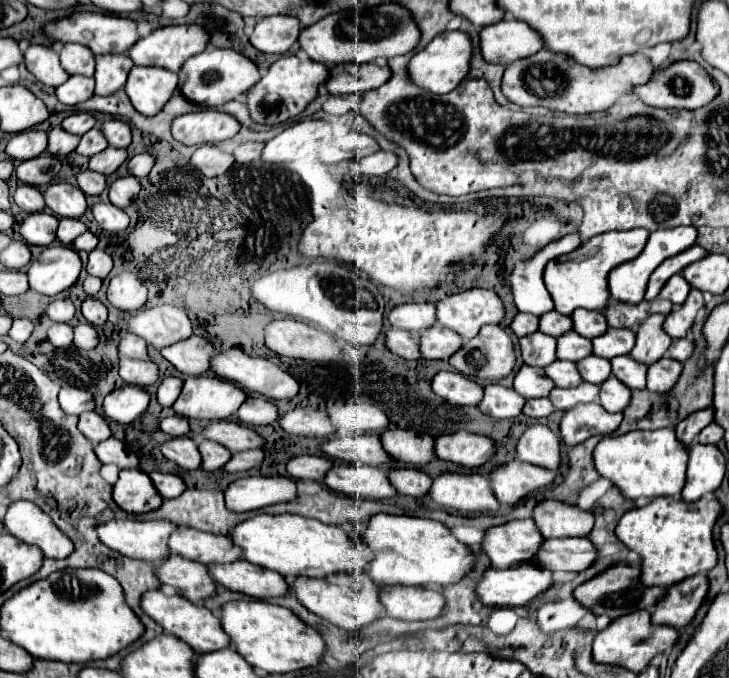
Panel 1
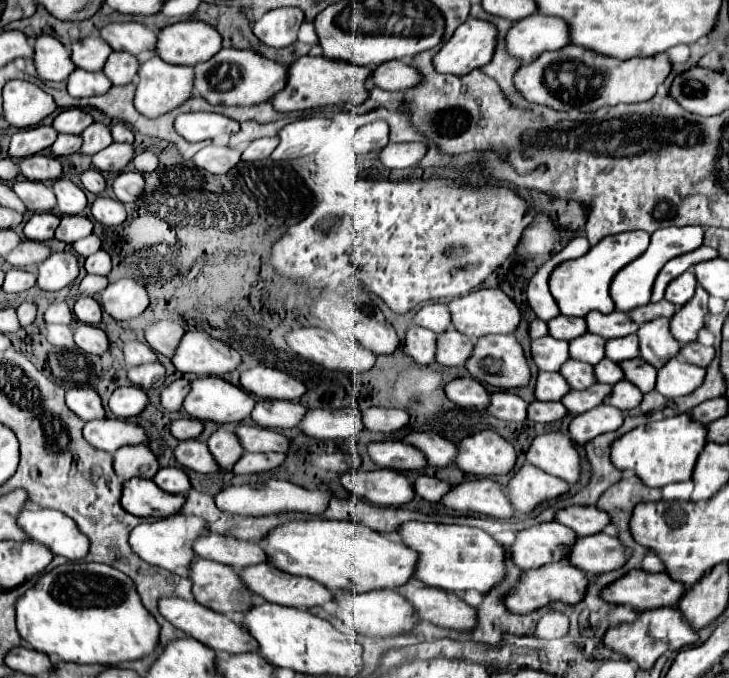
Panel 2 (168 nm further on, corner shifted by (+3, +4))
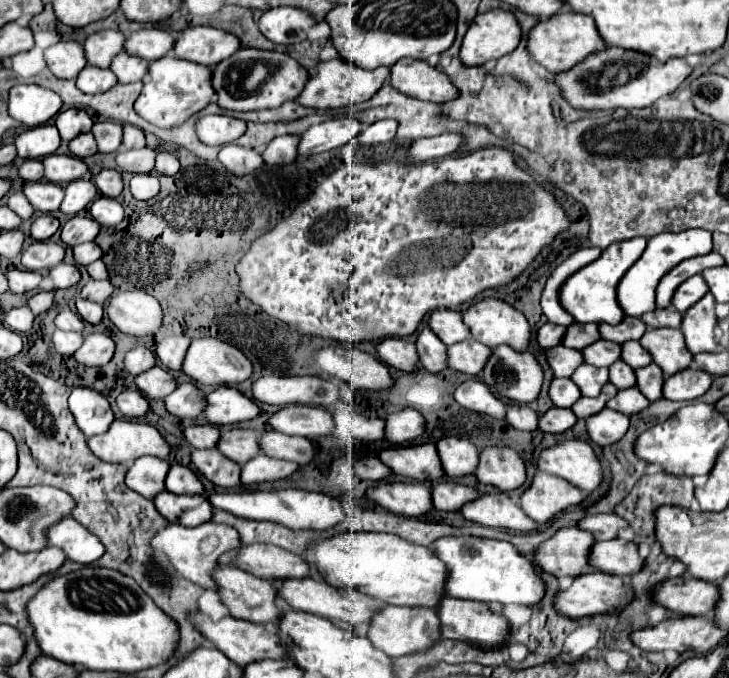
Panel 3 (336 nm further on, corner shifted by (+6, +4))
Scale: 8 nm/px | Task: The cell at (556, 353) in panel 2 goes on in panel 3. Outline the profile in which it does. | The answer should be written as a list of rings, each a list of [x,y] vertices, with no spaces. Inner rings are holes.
[[[565,345],[547,351],[547,361],[555,371],[555,377],[571,377],[579,365],[585,363],[583,353],[577,353]]]

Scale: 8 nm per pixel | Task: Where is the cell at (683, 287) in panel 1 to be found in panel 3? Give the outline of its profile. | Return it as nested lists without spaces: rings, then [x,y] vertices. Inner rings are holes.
[[[693,275],[689,277],[689,281],[679,285],[677,293],[673,295],[673,305],[683,313],[689,307],[693,307],[707,291],[709,291],[709,285],[705,283],[705,279],[701,275]]]

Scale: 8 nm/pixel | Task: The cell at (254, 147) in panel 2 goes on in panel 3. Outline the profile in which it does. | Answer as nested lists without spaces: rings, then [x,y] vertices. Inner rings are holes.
[[[281,135],[275,137],[263,151],[263,159],[269,165],[291,165],[297,161],[299,135]]]

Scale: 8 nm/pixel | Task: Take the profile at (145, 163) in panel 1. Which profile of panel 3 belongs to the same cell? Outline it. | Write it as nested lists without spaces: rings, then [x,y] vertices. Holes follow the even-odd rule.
[[[159,153],[155,171],[161,175],[177,175],[181,171],[181,161],[173,153]]]

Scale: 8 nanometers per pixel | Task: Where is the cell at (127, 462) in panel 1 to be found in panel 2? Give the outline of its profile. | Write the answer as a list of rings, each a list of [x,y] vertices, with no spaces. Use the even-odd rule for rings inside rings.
[[[124,445],[112,453],[112,459],[114,471],[122,481],[128,477],[152,479],[158,469],[158,461],[146,445]]]

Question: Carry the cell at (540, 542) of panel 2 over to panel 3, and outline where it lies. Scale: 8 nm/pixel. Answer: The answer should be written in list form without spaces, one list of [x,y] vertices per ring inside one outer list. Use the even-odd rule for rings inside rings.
[[[565,527],[545,541],[535,553],[535,563],[555,577],[579,577],[589,571],[589,555],[595,537],[579,527]]]

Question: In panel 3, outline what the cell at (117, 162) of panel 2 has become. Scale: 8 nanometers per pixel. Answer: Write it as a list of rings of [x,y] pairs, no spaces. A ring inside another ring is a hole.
[[[149,147],[131,149],[131,151],[119,151],[117,163],[121,169],[131,173],[151,173],[155,169],[155,157],[157,157],[157,151]]]

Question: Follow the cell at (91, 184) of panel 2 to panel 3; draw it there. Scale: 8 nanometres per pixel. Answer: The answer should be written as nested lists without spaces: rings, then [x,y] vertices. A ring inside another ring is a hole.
[[[103,169],[99,175],[95,175],[95,185],[103,195],[119,197],[123,191],[123,177],[117,169]]]

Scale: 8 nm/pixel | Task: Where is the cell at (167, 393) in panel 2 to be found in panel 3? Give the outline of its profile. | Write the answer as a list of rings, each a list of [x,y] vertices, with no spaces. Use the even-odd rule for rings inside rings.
[[[181,383],[169,397],[165,397],[167,411],[181,419],[197,419],[205,407],[205,393],[197,389],[193,383]]]

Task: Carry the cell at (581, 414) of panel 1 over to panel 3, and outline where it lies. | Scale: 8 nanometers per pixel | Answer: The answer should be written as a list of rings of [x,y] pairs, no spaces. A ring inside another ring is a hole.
[[[607,407],[601,413],[587,419],[589,437],[599,447],[617,443],[627,433],[627,429],[629,429],[629,417]]]

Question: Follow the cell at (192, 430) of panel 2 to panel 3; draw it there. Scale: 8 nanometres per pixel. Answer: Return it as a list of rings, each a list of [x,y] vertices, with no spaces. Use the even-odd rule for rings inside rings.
[[[191,425],[185,429],[185,439],[195,449],[215,449],[221,439],[221,431],[215,425]]]

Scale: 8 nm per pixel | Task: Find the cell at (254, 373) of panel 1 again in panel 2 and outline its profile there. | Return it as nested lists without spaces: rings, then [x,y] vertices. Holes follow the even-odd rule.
[[[258,365],[240,373],[240,385],[244,391],[260,399],[300,399],[306,393],[304,383],[296,381],[292,375]]]

